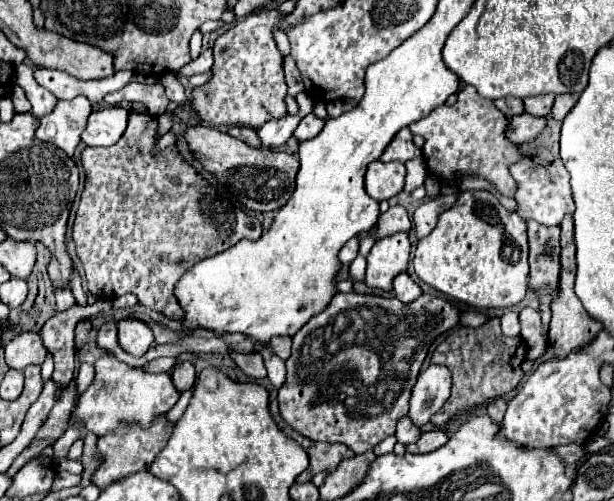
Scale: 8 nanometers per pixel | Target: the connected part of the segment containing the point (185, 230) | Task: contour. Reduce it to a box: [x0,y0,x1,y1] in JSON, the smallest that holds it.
[73,112,261,320]

